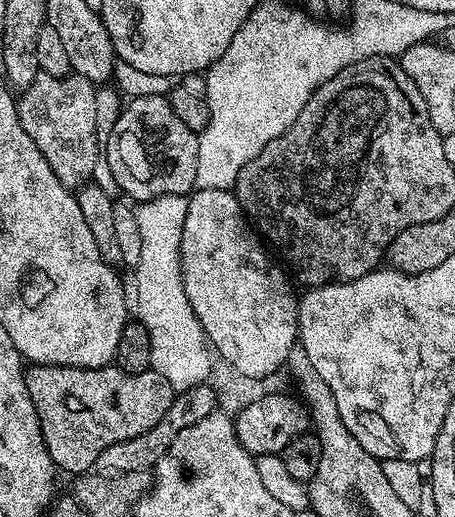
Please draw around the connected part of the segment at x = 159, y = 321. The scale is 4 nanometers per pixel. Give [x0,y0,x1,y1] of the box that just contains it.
[134,195,214,393]

